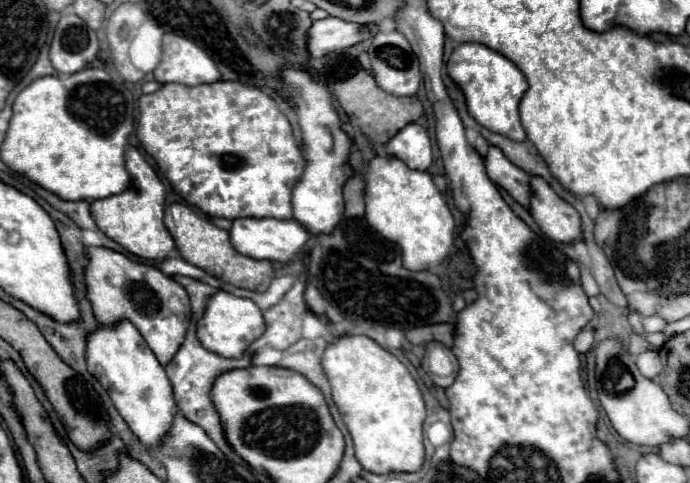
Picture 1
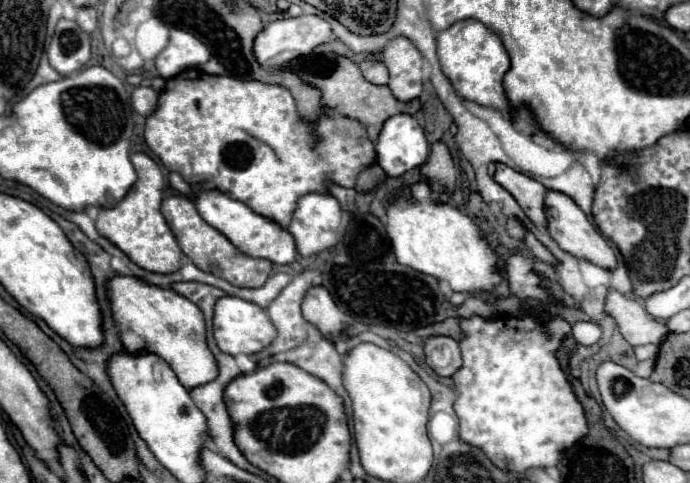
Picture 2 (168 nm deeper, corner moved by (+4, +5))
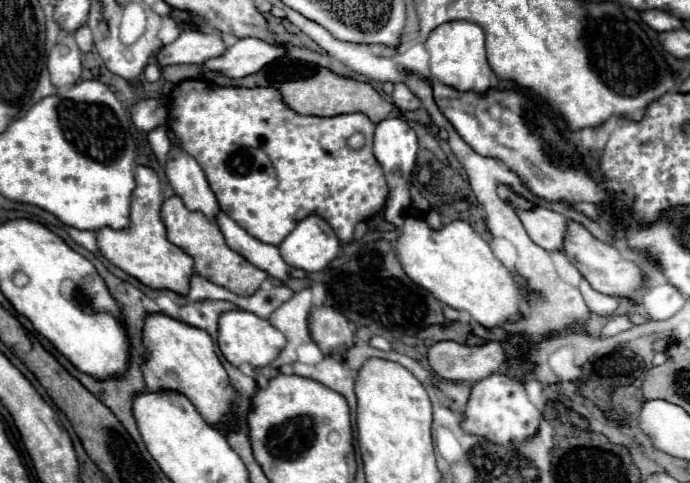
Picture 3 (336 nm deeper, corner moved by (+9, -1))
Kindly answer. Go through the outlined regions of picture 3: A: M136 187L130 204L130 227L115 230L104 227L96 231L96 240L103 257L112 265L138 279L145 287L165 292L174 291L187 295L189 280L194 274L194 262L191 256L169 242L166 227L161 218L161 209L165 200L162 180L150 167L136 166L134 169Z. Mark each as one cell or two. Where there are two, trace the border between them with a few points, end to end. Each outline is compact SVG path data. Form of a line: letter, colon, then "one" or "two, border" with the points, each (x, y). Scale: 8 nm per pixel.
A: one

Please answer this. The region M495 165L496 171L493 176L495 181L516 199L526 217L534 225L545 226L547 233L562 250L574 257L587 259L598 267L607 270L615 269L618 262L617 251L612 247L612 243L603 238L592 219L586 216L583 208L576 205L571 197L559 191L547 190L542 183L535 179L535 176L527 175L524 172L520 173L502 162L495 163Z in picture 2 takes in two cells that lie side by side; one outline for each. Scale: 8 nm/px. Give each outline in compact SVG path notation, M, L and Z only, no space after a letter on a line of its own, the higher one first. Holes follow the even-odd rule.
M502 162L495 163L495 165L496 171L493 176L495 181L516 199L526 217L534 225L546 226L544 206L546 187L536 180L535 176L527 175L524 172L520 173Z
M547 190L544 196L544 206L547 233L562 250L574 257L587 259L598 267L607 270L615 269L618 262L617 251L612 247L612 243L603 238L592 219L586 216L583 208L576 205L571 197L559 191Z

